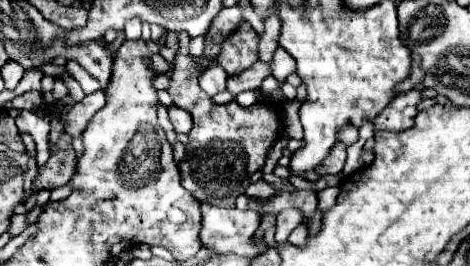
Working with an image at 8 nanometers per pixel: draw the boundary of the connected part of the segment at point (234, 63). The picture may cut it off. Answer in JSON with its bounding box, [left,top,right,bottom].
[216,22,258,76]

